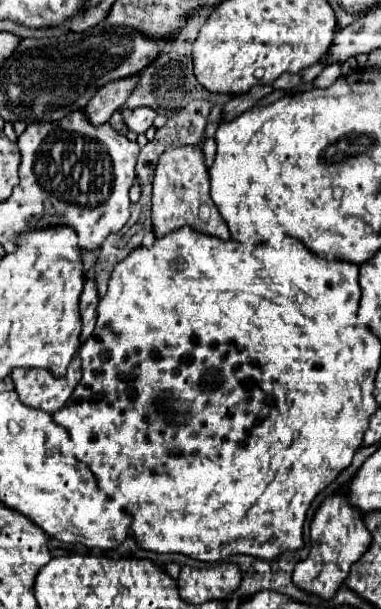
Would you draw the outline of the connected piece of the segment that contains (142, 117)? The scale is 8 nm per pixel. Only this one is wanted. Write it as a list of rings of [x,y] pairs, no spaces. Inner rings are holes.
[[[138,107],[138,109],[132,111],[132,117],[126,119],[126,125],[128,125],[128,129],[134,131],[134,133],[146,133],[146,131],[152,127],[156,115],[158,115],[158,113],[154,113],[154,109]]]

